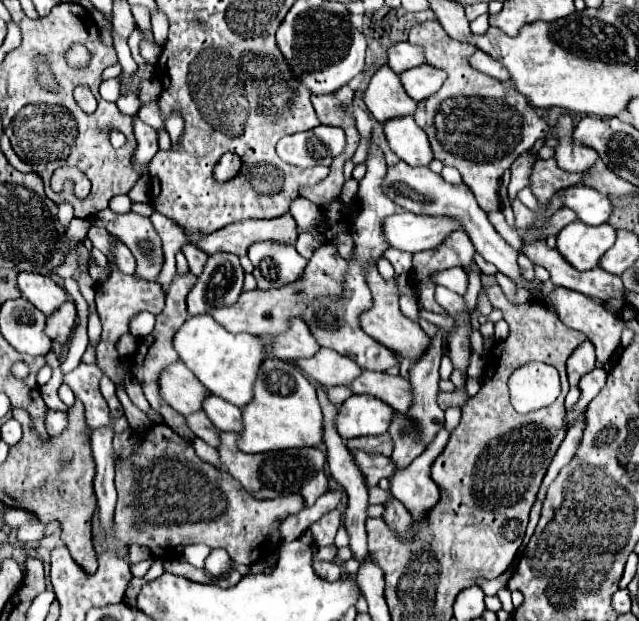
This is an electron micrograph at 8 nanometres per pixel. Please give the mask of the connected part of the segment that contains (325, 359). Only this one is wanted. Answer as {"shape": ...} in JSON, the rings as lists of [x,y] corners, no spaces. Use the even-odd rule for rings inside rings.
{"shape":[[[320,348],[318,354],[310,358],[298,358],[294,360],[296,368],[300,368],[308,378],[320,382],[322,386],[338,386],[338,384],[350,384],[358,374],[362,374],[362,368],[356,362],[350,362],[350,358],[330,350]]]}

